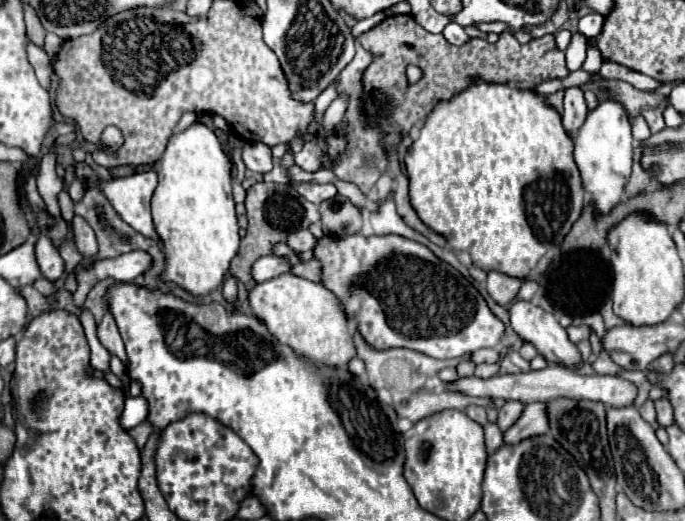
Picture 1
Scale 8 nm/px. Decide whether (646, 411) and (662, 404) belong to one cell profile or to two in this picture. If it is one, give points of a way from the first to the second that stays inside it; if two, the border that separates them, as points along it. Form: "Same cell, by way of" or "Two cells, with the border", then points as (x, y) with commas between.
Two cells, with the border (654, 402), (656, 418), (660, 426)

